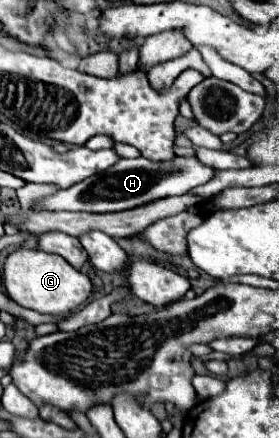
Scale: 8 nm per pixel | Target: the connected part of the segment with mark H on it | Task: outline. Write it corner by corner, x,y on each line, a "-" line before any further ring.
143,156
133,160
119,160
113,168
89,176
71,188
45,198
39,202
39,210
85,210
85,212
119,212
137,208
151,200
187,194
191,188
205,184
213,178
213,168
203,166
195,156
193,158
173,158
169,162
151,162

